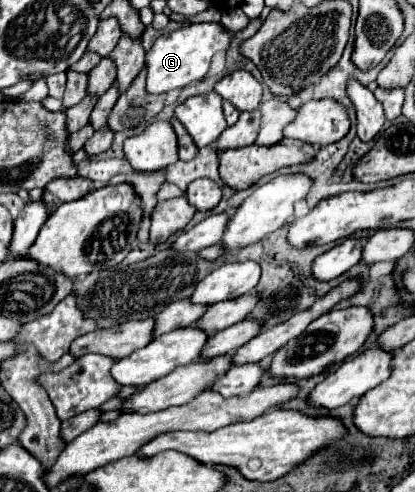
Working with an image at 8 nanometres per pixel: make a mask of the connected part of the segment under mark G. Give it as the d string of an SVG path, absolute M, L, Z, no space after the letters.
M185 24L179 30L173 30L165 36L159 36L153 48L145 54L147 68L147 94L161 94L173 88L185 88L189 84L197 84L209 72L211 56L219 50L227 50L231 40L231 32L227 32L221 24Z

